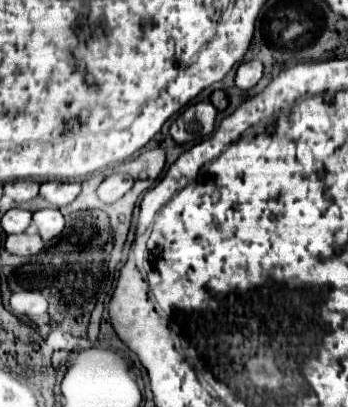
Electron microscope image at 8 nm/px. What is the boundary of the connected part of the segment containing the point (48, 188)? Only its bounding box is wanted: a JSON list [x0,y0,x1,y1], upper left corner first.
[40,180,80,206]

